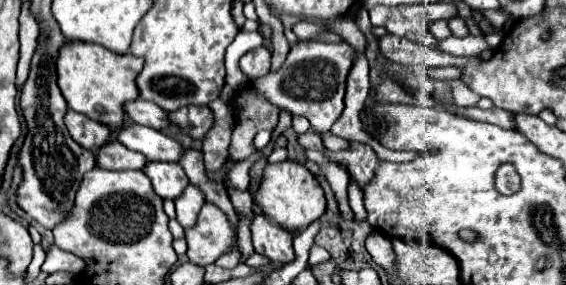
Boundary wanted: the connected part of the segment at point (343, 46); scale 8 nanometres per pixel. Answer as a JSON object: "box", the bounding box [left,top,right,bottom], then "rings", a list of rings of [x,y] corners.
{"box":[250,41,354,133],"rings":[[[300,41],[290,47],[288,57],[278,71],[272,71],[260,79],[252,79],[250,87],[264,101],[282,109],[290,109],[292,115],[304,115],[310,121],[314,133],[326,133],[344,109],[344,87],[352,59],[354,49],[348,43]]]}

